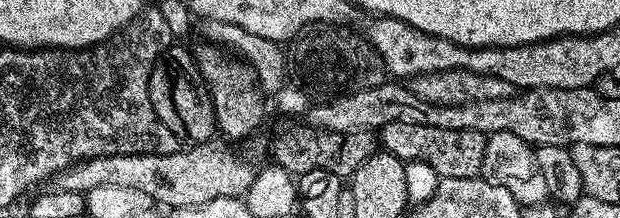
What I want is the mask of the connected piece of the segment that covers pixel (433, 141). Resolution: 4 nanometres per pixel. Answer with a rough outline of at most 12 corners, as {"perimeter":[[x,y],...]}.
{"perimeter":[[386,123],[383,152],[438,176],[483,174],[487,136],[426,123]]}

